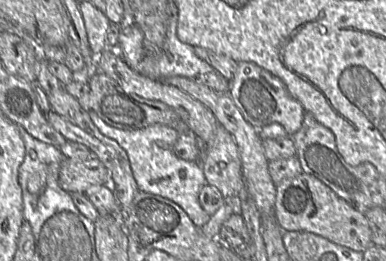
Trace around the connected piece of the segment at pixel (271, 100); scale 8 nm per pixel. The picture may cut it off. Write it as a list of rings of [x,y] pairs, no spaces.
[[[253,62],[238,63],[228,94],[244,119],[258,130],[272,123],[279,123],[288,136],[293,136],[302,126],[305,115],[302,104],[289,94],[280,78]]]

